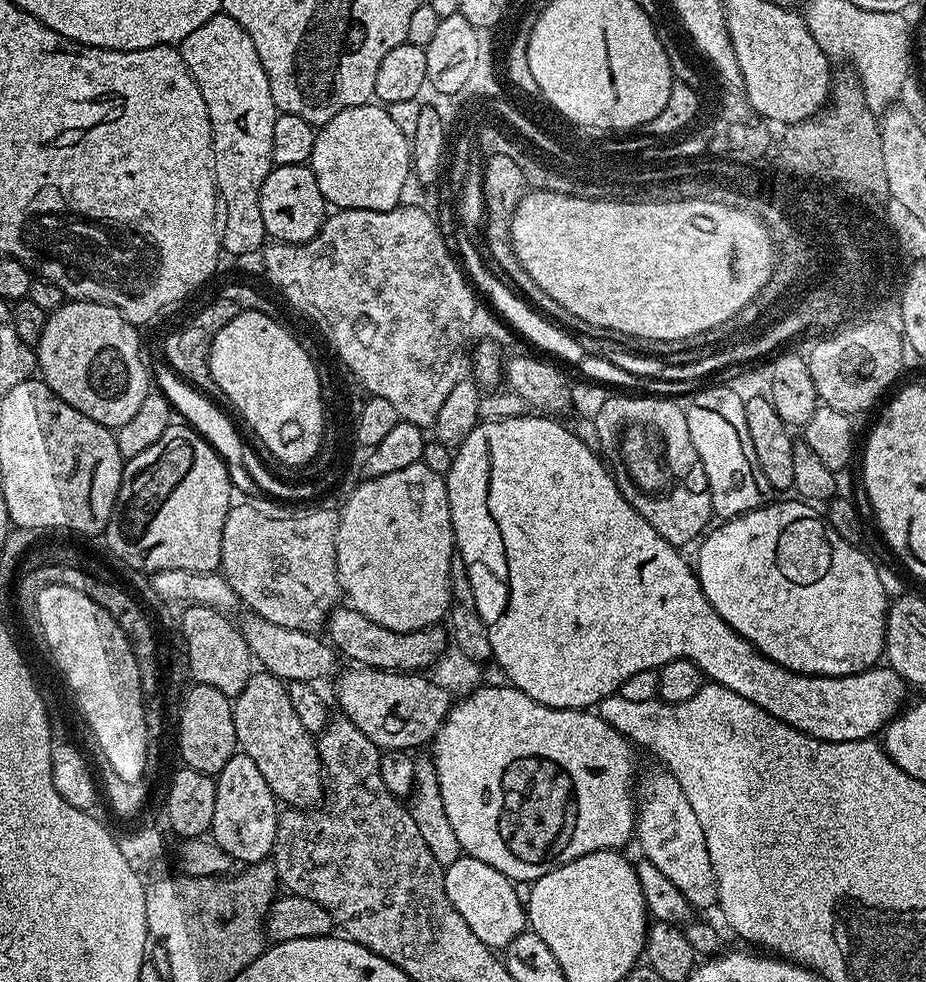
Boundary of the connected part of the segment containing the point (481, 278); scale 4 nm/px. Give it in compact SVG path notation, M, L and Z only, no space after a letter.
M468 248L468 252L464 252L463 258L458 261L476 292L495 309L498 316L498 311L500 311L501 318L526 341L536 346L538 348L536 349L537 351L550 355L557 361L562 360L572 366L578 366L579 370L586 377L596 382L620 386L622 388L619 389L622 390L637 389L639 376L630 374L629 371L621 370L618 366L611 365L606 359L598 358L597 355L588 354L582 344L577 339L574 339L572 335L566 334L556 324L550 323L544 316L534 310L530 310L530 306L526 306L525 301L520 304L522 298L518 298L515 291L509 288L495 271L484 272L484 268L480 268L482 260L476 260L476 256L472 256L472 248Z

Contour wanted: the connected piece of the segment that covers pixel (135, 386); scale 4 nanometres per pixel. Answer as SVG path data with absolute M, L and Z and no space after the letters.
M69 299L49 315L42 338L34 346L39 379L50 386L62 402L86 414L86 418L94 418L103 428L121 428L138 411L142 398L146 398L150 390L150 368L144 365L140 336L136 332L139 332L137 325L131 324L117 308L89 300Z

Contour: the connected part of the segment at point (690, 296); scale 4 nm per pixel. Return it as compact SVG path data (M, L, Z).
M530 190L524 195L522 202L518 202L512 215L512 249L518 262L526 270L526 274L530 274L530 278L534 278L534 282L542 286L542 290L546 290L546 294L550 294L550 298L554 298L558 306L566 306L570 314L574 314L593 329L607 330L621 337L641 336L644 340L683 342L690 332L695 334L710 332L718 323L731 321L732 312L742 310L760 295L768 280L772 279L774 269L774 241L767 225L752 211L720 205L718 202L667 204L665 207L658 208L629 207L623 204L596 204L586 198Z

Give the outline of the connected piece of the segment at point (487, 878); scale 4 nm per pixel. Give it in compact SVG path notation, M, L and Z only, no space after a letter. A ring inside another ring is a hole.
M461 854L453 864L444 869L444 885L446 898L462 914L462 919L474 935L486 942L493 950L504 950L514 938L521 936L526 930L526 905L518 900L515 894L516 884L506 878L494 866L486 866L486 862L478 862L478 858Z

